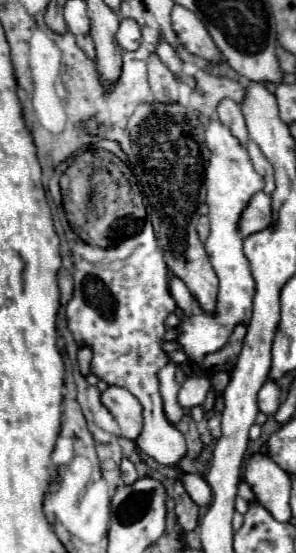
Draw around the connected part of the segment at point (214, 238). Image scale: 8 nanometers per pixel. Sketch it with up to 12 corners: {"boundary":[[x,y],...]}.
{"boundary":[[212,120],[206,254],[214,314],[182,316],[190,362],[220,350],[252,316],[254,278],[238,222],[262,190],[246,148]]}

